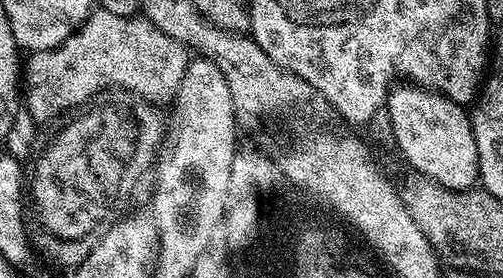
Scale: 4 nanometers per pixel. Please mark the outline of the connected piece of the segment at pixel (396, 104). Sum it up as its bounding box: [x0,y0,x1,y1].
[384,83,479,189]

